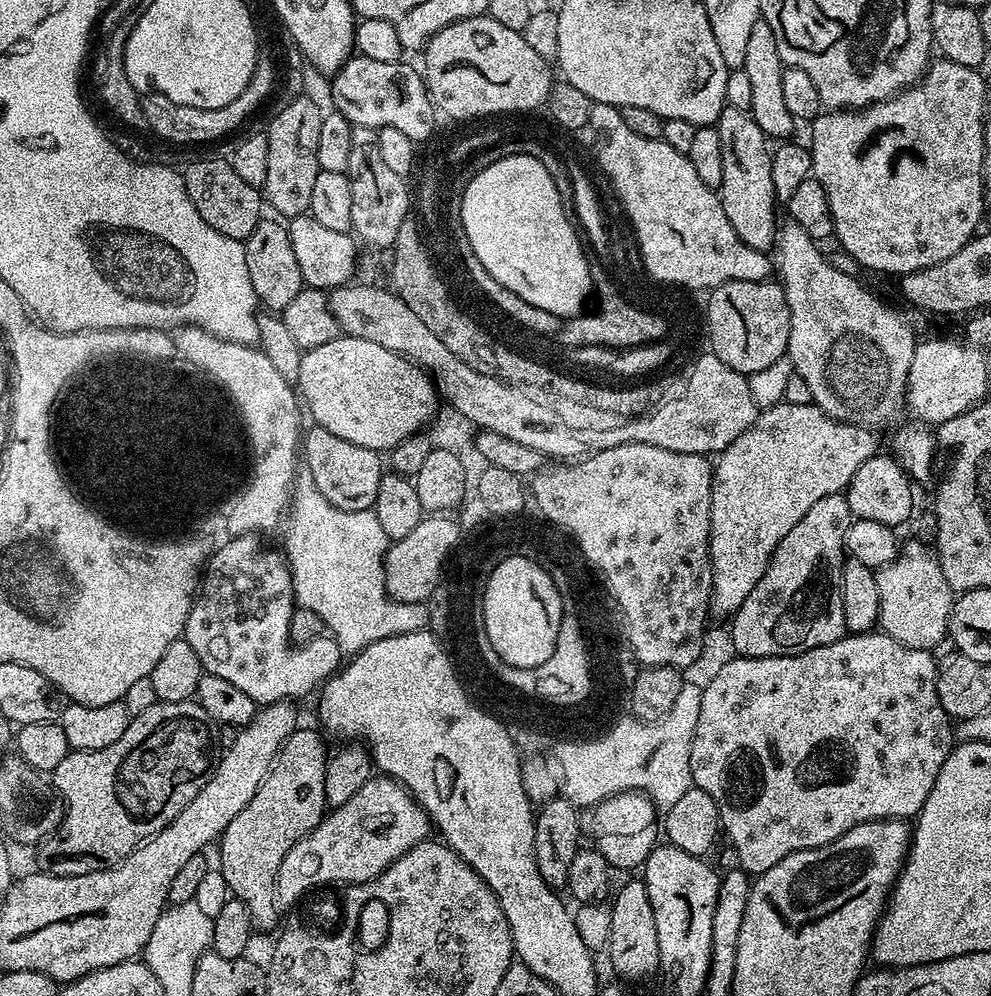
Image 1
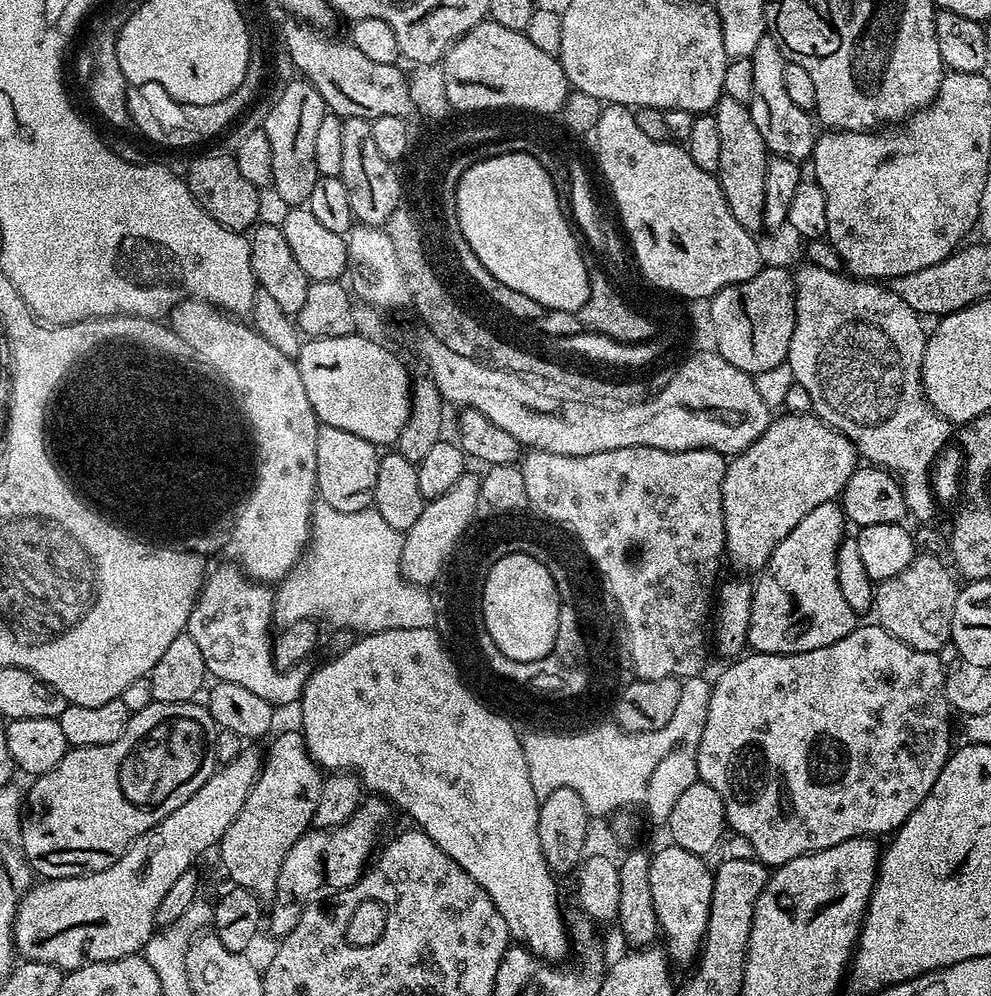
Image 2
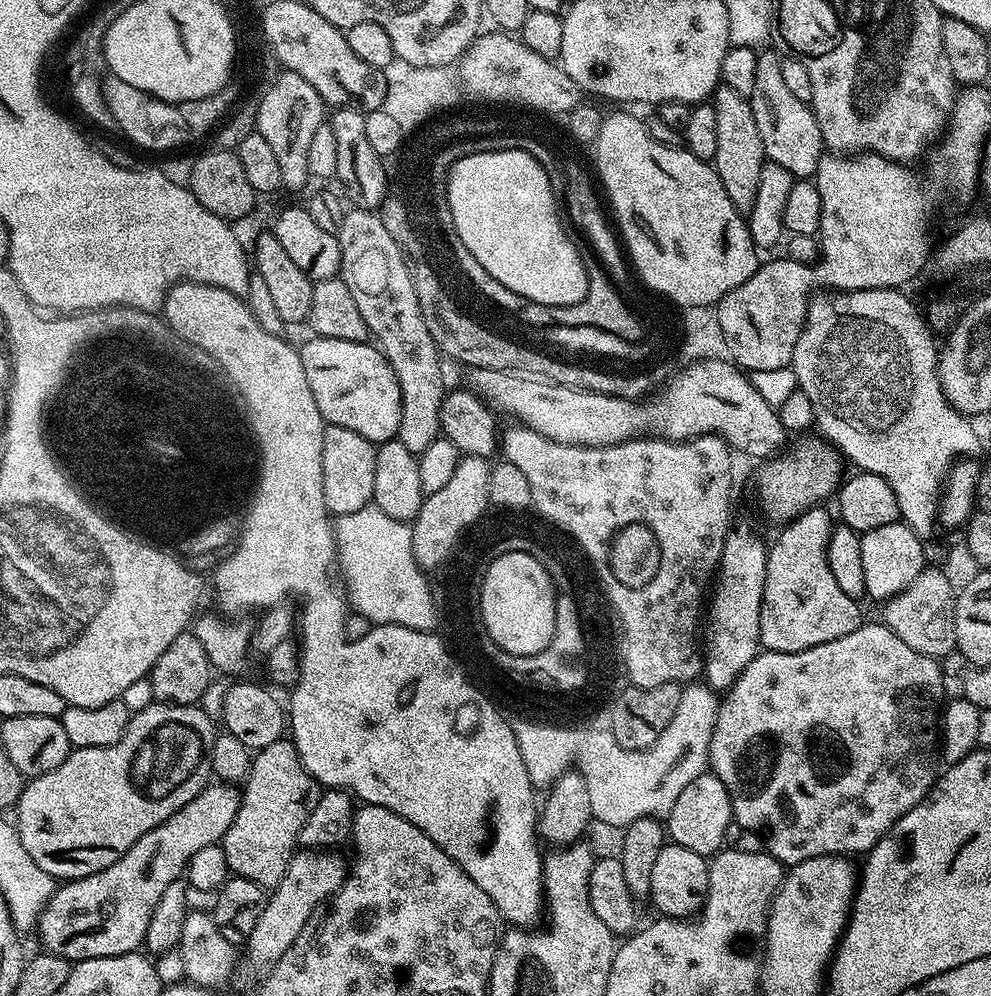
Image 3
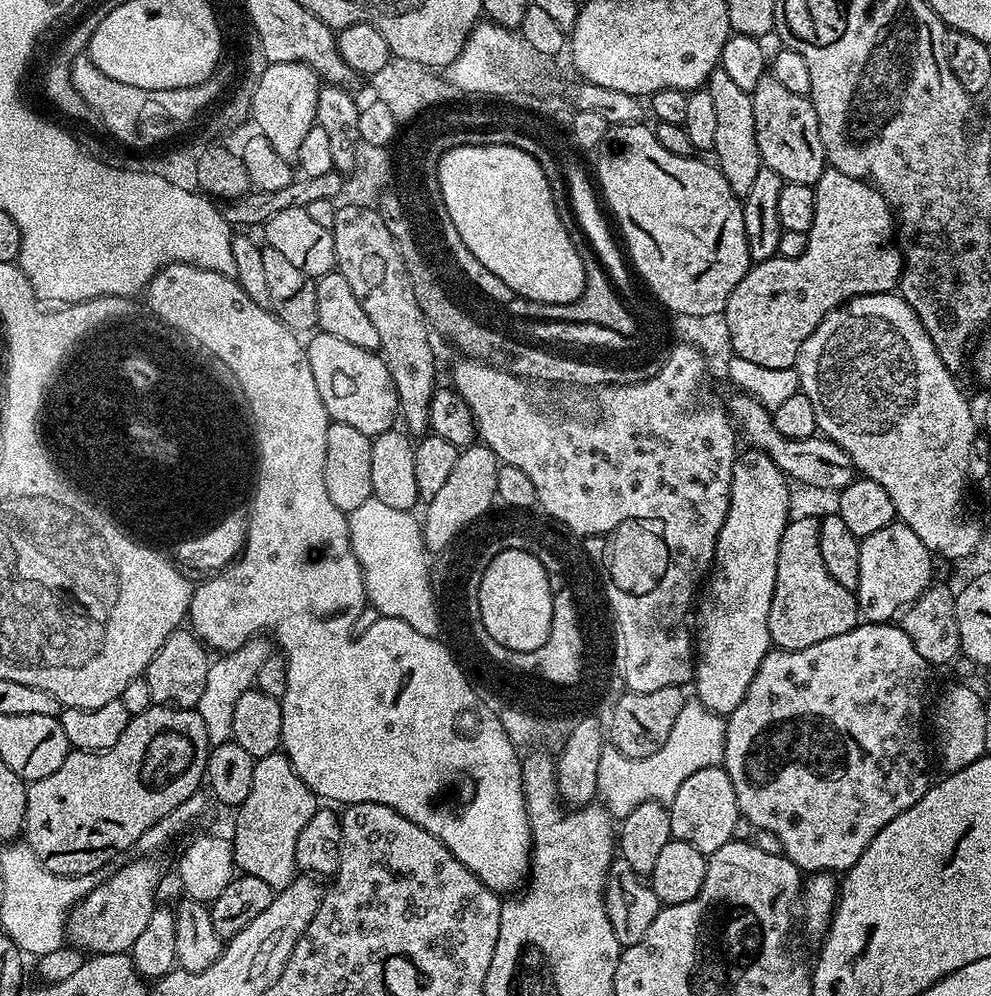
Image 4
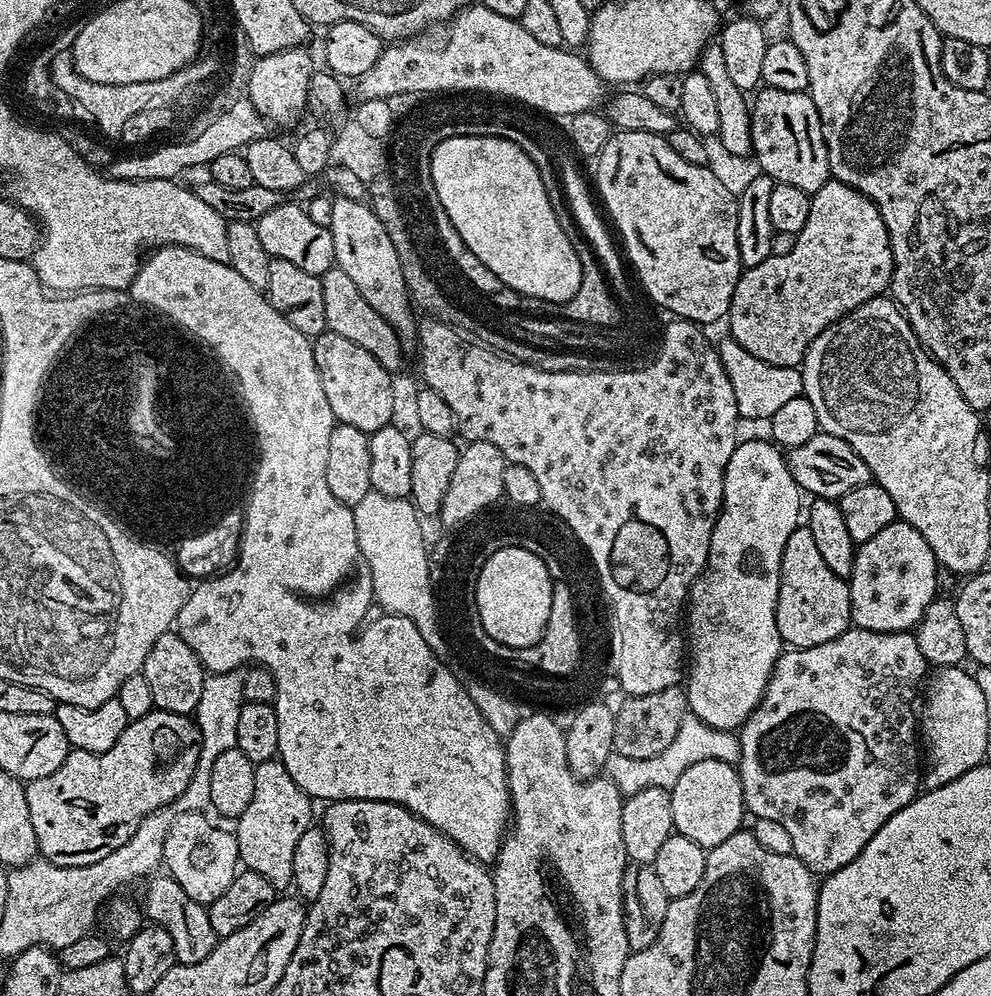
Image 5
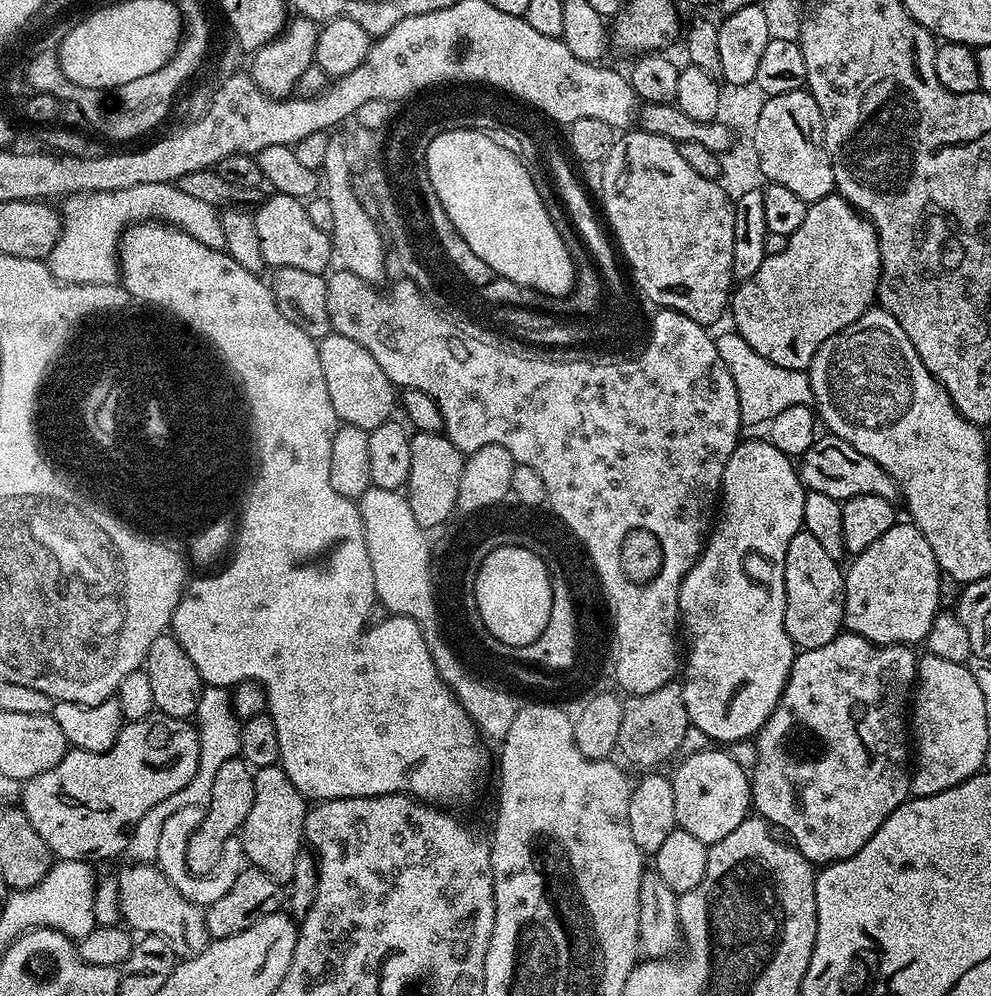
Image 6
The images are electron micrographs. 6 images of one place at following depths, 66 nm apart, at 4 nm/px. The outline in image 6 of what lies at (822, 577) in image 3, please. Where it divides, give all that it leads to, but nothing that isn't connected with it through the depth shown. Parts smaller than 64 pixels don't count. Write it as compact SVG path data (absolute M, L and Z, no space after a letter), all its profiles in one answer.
M801 531L786 546L786 634L797 649L826 646L844 628L844 572L841 565L814 538Z

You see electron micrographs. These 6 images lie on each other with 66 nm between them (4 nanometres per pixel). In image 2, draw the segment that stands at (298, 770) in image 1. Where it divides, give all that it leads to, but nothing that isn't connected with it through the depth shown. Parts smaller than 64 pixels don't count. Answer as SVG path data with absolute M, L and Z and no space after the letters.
M278 732L271 737L273 740L268 753L263 753L260 774L246 802L242 802L242 810L238 810L238 818L230 822L230 830L226 830L218 845L224 872L232 879L231 883L237 888L250 890L262 902L271 901L276 895L278 874L282 870L282 862L286 862L286 854L290 854L290 846L294 846L294 842L298 842L298 838L302 838L313 827L314 806L318 806L318 794L324 781L320 765L308 753L303 732Z

